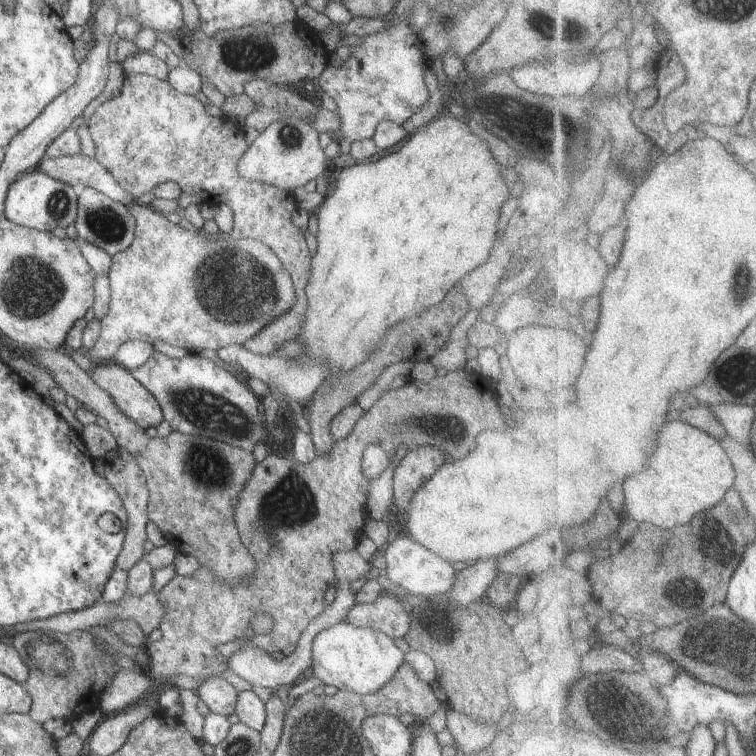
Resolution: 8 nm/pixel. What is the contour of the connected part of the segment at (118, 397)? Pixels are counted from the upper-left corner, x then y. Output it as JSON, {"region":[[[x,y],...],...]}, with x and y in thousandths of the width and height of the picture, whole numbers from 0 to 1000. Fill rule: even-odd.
{"region":[[[124,479],[119,496],[139,516],[156,542],[190,569],[214,561],[216,548],[204,522],[159,480]]]}

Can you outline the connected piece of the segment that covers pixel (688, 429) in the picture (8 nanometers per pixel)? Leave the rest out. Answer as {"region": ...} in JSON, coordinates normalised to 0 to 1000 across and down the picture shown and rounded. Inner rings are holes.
{"region":[[[905,556],[884,558],[876,569],[876,590],[870,593],[870,601],[865,603],[865,614],[860,616],[860,622],[828,638],[831,669],[827,672],[827,681],[840,685],[849,693],[870,694],[873,700],[892,700],[896,694],[910,694],[910,690],[915,690],[918,683],[926,680],[929,675],[937,675],[960,661],[966,646],[974,640],[974,624],[975,616],[952,581]]]}

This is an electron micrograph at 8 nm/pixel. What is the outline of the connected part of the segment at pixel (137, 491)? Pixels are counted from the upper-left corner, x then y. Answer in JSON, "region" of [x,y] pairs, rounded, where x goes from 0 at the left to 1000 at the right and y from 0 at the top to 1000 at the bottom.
{"region":[[[155,593],[151,598],[138,603],[131,608],[138,614],[138,632],[142,639],[156,652],[168,677],[165,693],[165,713],[153,737],[152,749],[157,753],[171,755],[192,734],[190,717],[194,713],[194,696],[197,690],[196,675],[196,644],[193,644],[193,631],[188,620],[183,616],[179,603],[169,595]]]}

